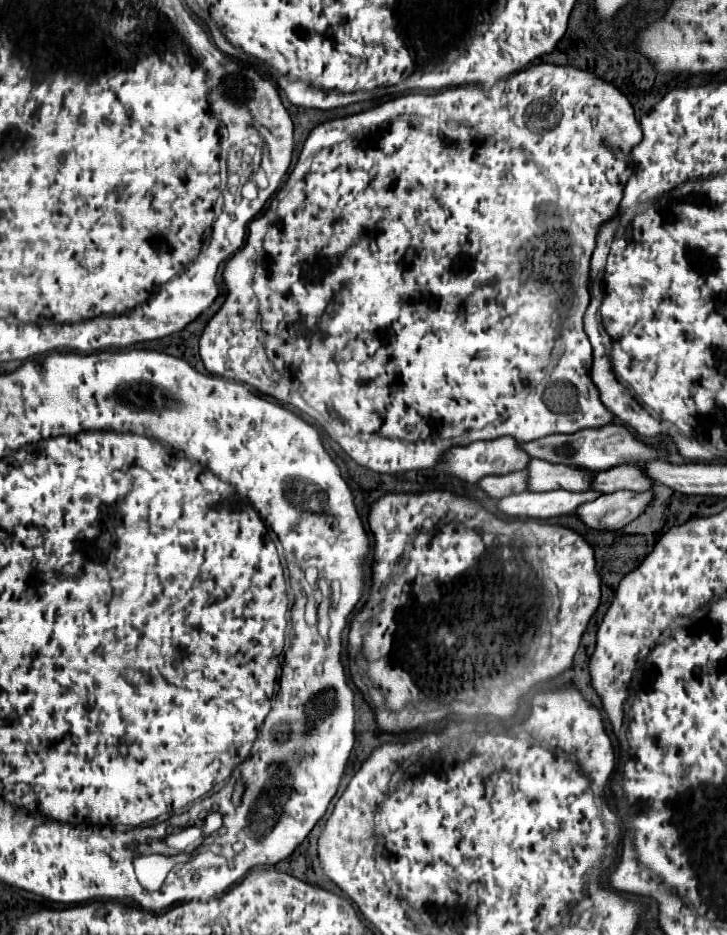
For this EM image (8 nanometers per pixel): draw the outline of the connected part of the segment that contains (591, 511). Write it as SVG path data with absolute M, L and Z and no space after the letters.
M619 490L601 494L593 502L585 502L575 510L575 516L593 530L619 530L635 520L651 502L651 492Z

